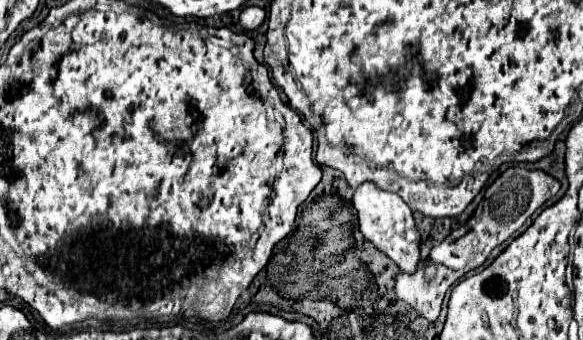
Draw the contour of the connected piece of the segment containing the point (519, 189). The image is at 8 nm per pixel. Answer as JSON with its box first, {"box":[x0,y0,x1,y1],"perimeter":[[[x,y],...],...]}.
{"box":[396,167,560,321],"perimeter":[[[514,167],[506,169],[484,191],[484,197],[482,197],[476,213],[468,221],[470,231],[464,237],[460,237],[458,241],[446,239],[444,243],[440,243],[438,247],[434,247],[430,251],[430,257],[418,265],[416,273],[412,273],[412,275],[400,273],[396,277],[398,299],[412,305],[428,321],[436,321],[436,317],[442,309],[446,291],[456,281],[460,281],[466,273],[482,267],[484,261],[488,259],[488,255],[492,253],[492,249],[498,247],[500,243],[504,243],[506,239],[510,239],[526,223],[526,219],[536,209],[540,209],[546,201],[550,201],[558,191],[560,191],[560,183],[544,171],[526,171],[526,169],[514,169]]]}

